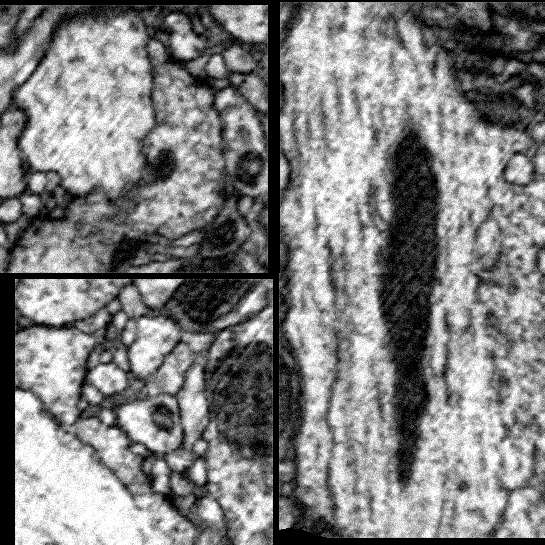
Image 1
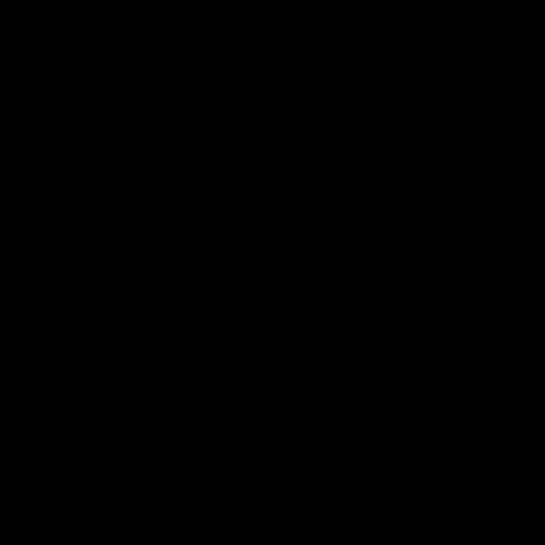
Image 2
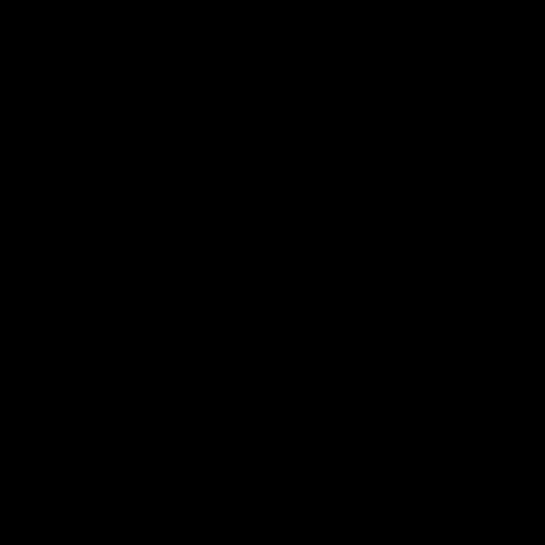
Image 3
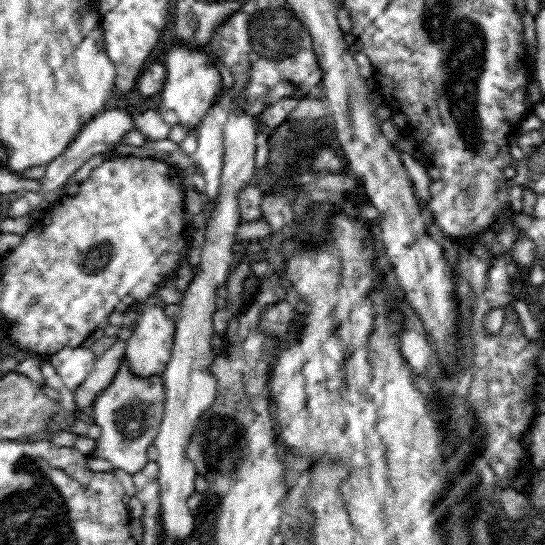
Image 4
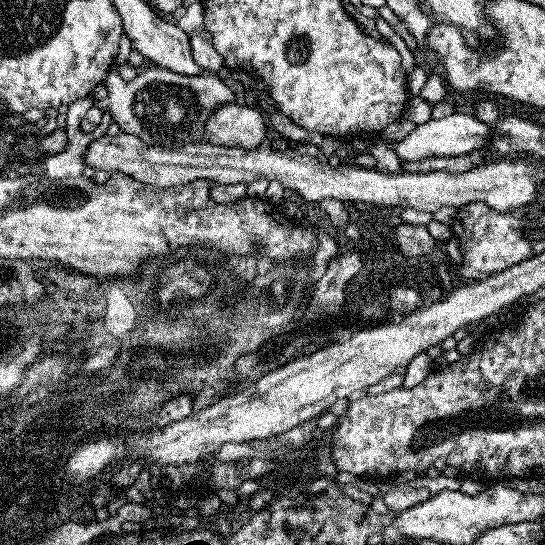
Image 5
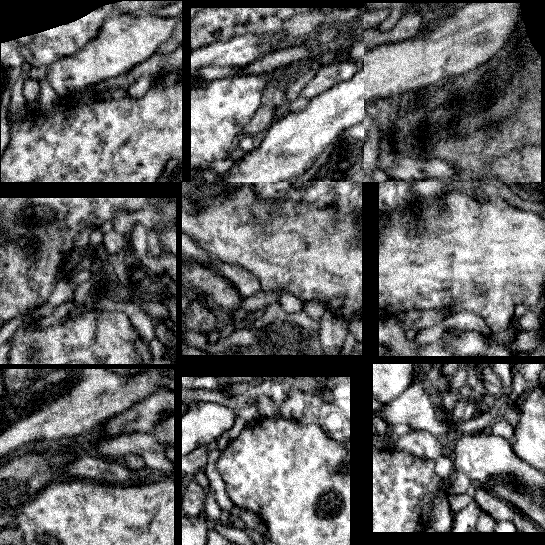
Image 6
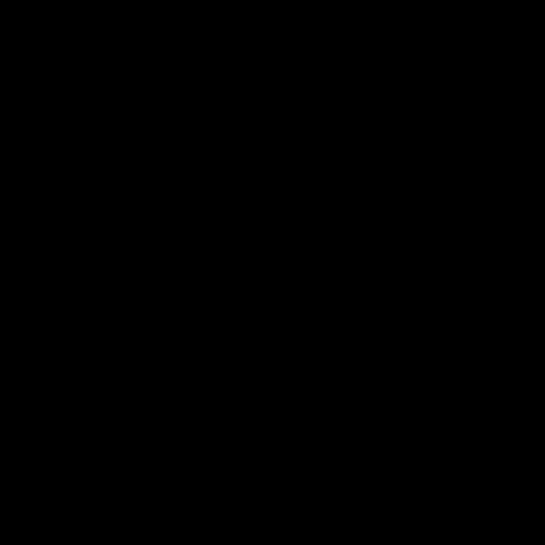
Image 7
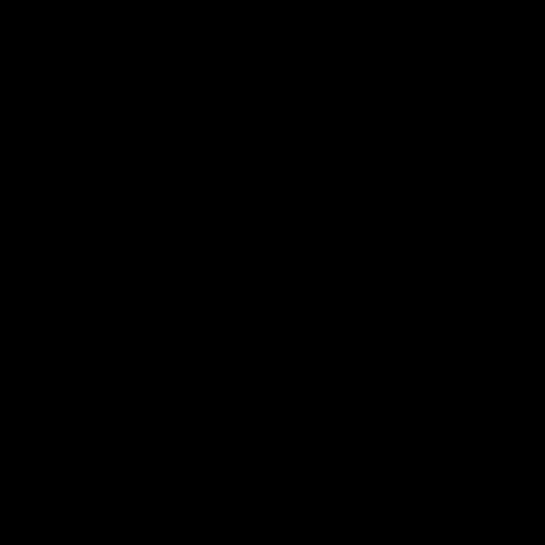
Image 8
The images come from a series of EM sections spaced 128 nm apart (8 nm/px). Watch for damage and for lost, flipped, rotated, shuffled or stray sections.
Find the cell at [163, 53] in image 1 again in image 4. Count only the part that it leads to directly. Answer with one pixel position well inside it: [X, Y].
[106, 131]

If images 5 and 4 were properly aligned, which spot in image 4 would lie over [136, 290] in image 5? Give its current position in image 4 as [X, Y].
[316, 439]

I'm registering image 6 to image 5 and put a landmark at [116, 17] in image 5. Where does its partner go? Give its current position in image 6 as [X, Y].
[534, 467]

